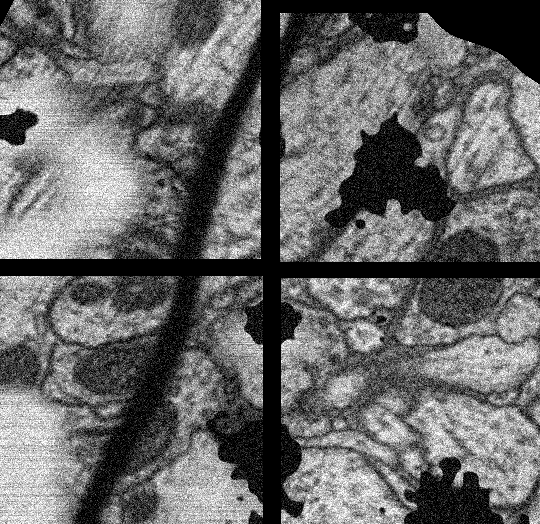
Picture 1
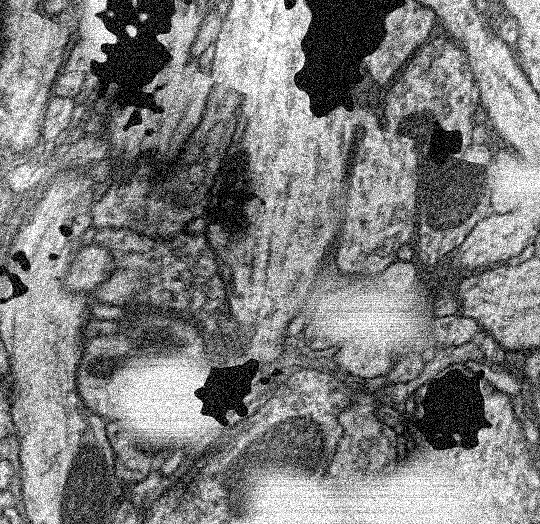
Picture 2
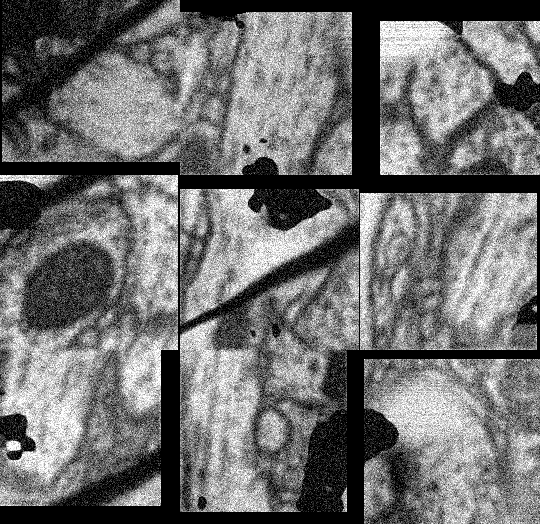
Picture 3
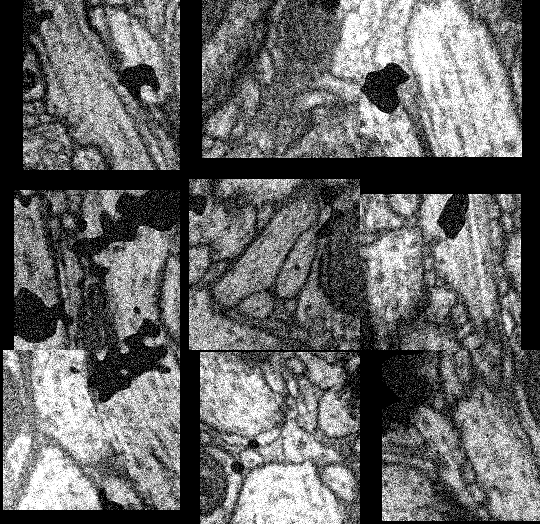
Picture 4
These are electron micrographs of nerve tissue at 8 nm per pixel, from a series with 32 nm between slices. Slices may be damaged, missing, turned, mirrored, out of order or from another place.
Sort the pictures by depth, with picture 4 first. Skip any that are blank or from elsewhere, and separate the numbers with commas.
4, 3, 2, 1

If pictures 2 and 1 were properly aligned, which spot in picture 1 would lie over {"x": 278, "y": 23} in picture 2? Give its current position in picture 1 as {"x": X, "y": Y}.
{"x": 371, "y": 95}

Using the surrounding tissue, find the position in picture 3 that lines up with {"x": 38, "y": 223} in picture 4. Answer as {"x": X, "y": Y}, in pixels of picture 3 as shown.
{"x": 236, "y": 97}

